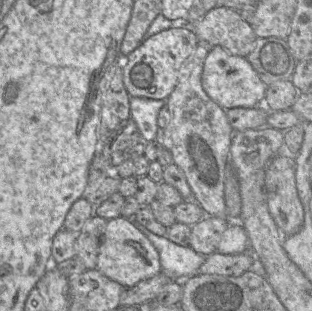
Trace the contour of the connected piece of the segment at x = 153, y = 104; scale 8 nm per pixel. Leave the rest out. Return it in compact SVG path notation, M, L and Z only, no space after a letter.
M130 97L130 115L136 123L142 141L151 142L158 140L159 127L157 117L166 101L149 98Z

